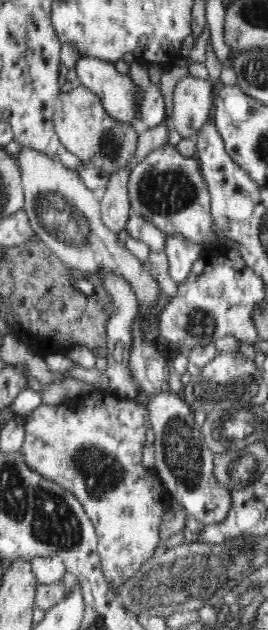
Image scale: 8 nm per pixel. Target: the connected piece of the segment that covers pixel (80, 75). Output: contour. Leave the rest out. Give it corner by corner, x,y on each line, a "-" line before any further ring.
82,55
75,64
78,82
100,97
108,115
120,123
140,126
135,106
135,82
132,82
128,74
116,71
114,65
96,57

